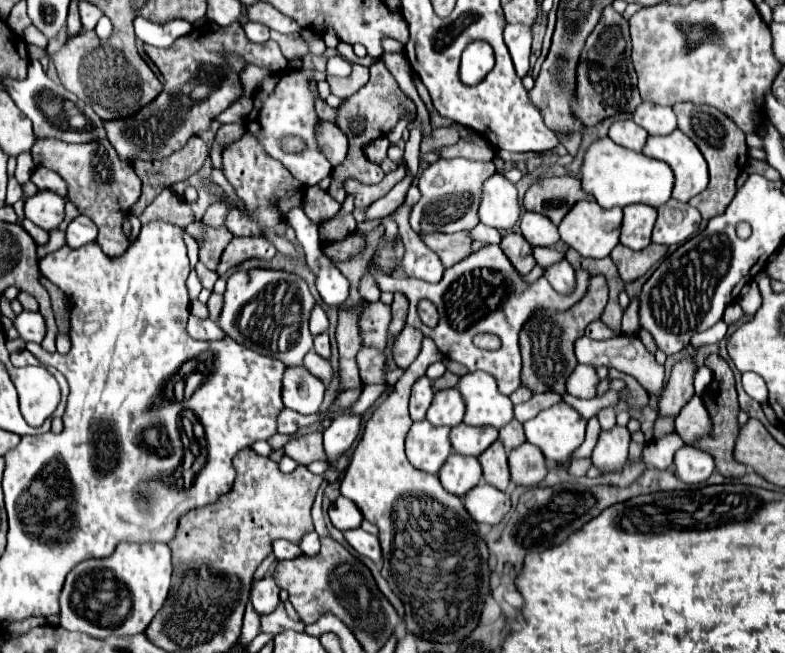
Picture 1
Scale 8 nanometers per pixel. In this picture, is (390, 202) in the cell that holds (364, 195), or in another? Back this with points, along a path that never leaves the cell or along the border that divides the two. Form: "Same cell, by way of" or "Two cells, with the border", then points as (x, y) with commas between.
Two cells, with the border (368, 208), (373, 202), (385, 196), (387, 192), (390, 192), (403, 180), (407, 170)

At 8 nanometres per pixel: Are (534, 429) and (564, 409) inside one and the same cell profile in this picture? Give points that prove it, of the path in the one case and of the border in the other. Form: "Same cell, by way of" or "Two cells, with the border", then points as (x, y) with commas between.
Same cell, by way of (541, 425)

